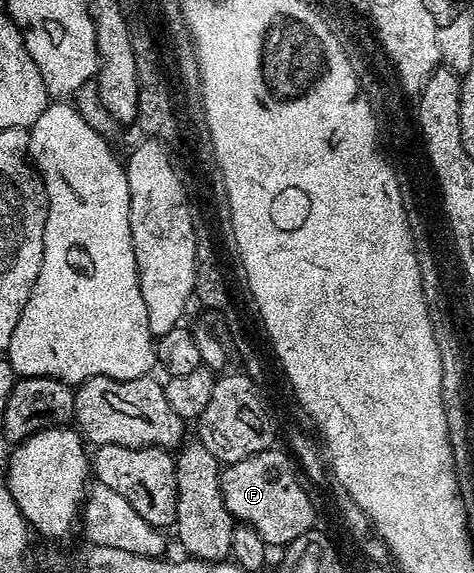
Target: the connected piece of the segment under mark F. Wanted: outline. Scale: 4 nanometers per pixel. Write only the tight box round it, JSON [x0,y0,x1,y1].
[219,449,311,545]

